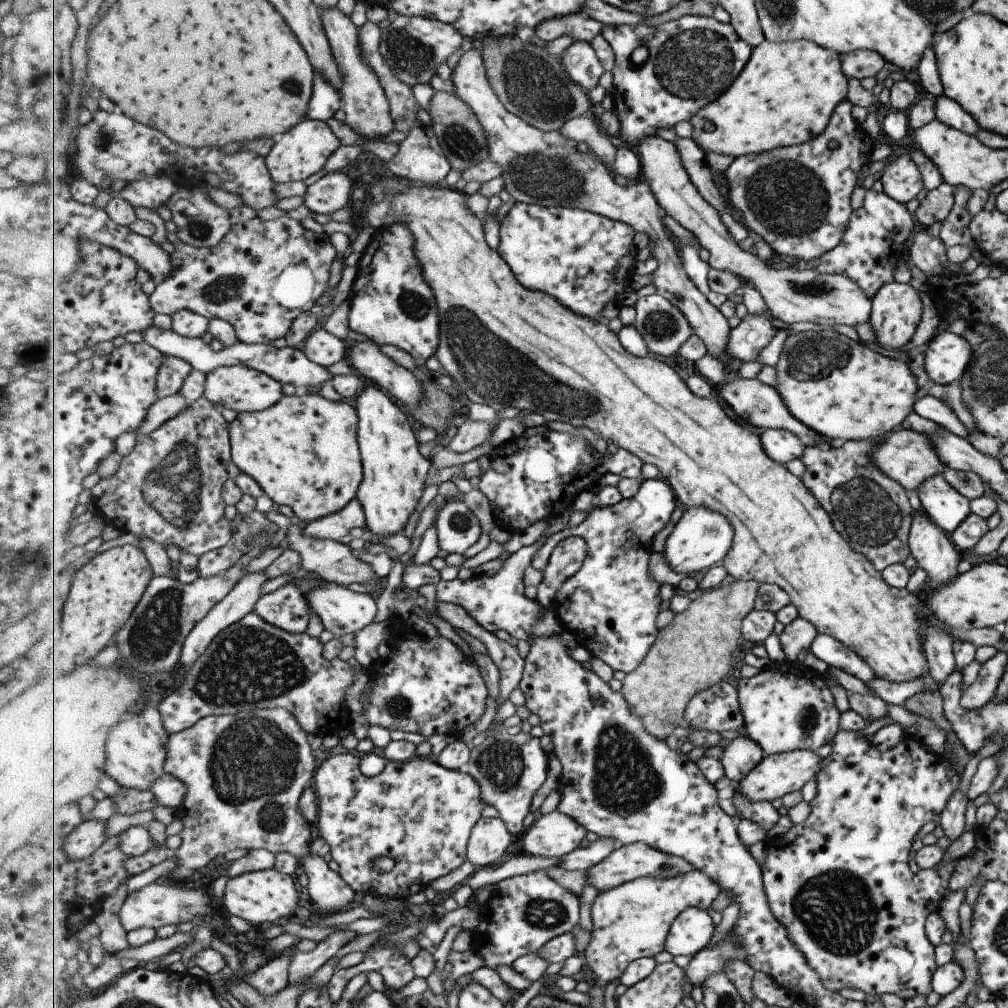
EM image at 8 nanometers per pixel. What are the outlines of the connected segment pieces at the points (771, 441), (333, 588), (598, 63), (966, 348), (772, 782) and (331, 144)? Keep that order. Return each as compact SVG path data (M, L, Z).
M766 429L764 431L764 448L776 462L788 464L792 460L804 458L809 446L806 446L798 434L786 429Z
M325 579L320 580L320 586L316 590L312 590L310 594L306 594L306 598L321 619L324 627L331 631L335 637L346 636L346 634L356 635L366 626L374 624L376 616L378 616L377 595L373 592L354 592L348 587L344 588L344 585Z
M575 41L562 55L563 63L572 78L587 91L600 86L606 66L598 56L592 42Z
M940 332L924 350L924 370L935 384L959 383L972 358L972 346L962 335Z
M810 750L767 755L764 762L760 766L756 766L742 782L732 782L735 786L735 794L738 794L738 788L740 788L740 792L744 796L748 796L750 800L756 800L756 802L783 799L787 794L802 790L810 780L813 780L820 771L822 760L823 758L820 758L816 752L810 752Z
M306 119L298 127L276 139L271 152L266 156L268 168L277 183L295 183L308 180L326 168L330 156L340 148L342 142L326 121Z

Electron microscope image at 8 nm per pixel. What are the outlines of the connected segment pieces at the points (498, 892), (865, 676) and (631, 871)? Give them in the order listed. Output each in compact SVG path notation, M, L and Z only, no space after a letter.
M542 869L522 875L514 875L496 885L492 900L480 911L481 923L474 928L473 950L485 960L485 966L498 970L502 966L514 967L516 960L523 956L538 953L548 942L572 932L583 919L583 903L576 892L564 888L556 878L552 878L549 869Z
M818 633L816 638L812 640L811 652L820 660L824 660L829 667L837 667L842 672L860 678L862 682L870 682L876 678L876 674L872 672L866 662L830 635Z
M637 842L634 844L621 844L606 860L590 869L590 882L600 888L601 892L618 888L622 884L638 880L639 878L654 877L662 878L662 880L670 880L670 878L678 878L684 876L688 872L696 872L696 864L692 864L688 858L676 856L676 854L668 854L662 850L658 850L645 842Z

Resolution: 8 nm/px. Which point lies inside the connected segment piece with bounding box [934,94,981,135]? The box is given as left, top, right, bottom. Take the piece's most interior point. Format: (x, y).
(949, 112)

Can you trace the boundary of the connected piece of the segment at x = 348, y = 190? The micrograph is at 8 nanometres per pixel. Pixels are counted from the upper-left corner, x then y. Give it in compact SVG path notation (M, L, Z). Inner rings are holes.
M345 169L333 171L309 187L305 205L318 214L334 214L351 206L354 180Z

